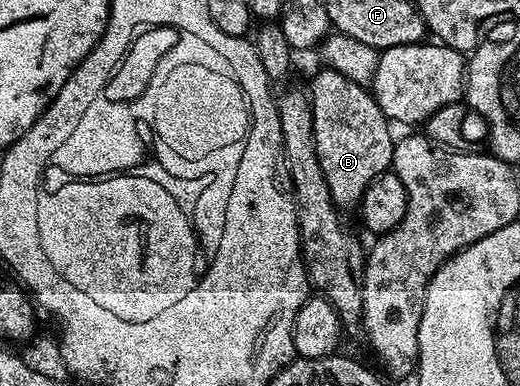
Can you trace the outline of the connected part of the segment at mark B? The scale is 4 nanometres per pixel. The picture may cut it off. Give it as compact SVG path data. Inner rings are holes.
M327 66L308 86L308 97L312 104L316 156L320 156L320 168L324 168L328 192L332 192L339 211L353 211L374 177L391 169L396 141L395 135L390 135L391 123L365 85L348 80Z

